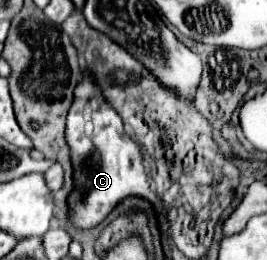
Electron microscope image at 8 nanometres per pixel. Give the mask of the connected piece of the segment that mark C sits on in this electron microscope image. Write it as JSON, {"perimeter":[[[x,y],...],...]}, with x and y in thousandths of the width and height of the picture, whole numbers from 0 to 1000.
{"perimeter":[[[315,300],[285,331],[277,400],[255,431],[247,469],[247,554],[262,569],[277,692],[277,723],[262,731],[247,777],[255,846],[277,877],[360,877],[464,762],[517,754],[539,769],[569,769],[547,700],[554,669],[532,638],[524,562],[464,515],[449,446],[404,408],[404,392],[390,392],[375,346],[360,346],[337,300]]]}

